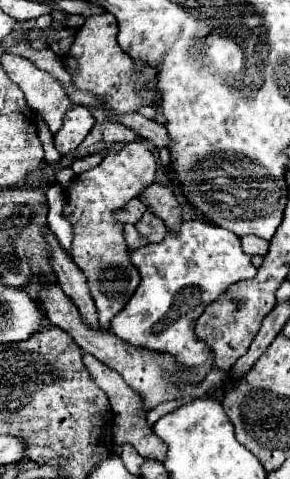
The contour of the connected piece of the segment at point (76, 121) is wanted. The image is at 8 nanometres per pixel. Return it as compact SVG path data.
M75 107L65 115L63 127L55 133L55 147L61 155L71 153L95 125L93 115L85 107Z

